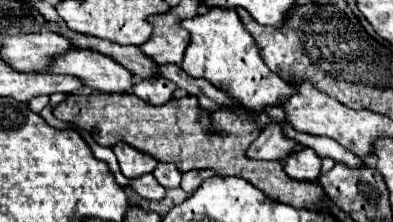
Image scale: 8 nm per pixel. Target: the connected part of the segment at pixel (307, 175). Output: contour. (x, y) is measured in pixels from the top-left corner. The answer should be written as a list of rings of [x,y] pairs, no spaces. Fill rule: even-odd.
[[[302,149],[284,161],[284,171],[298,181],[316,181],[320,173],[320,157],[314,149]]]

